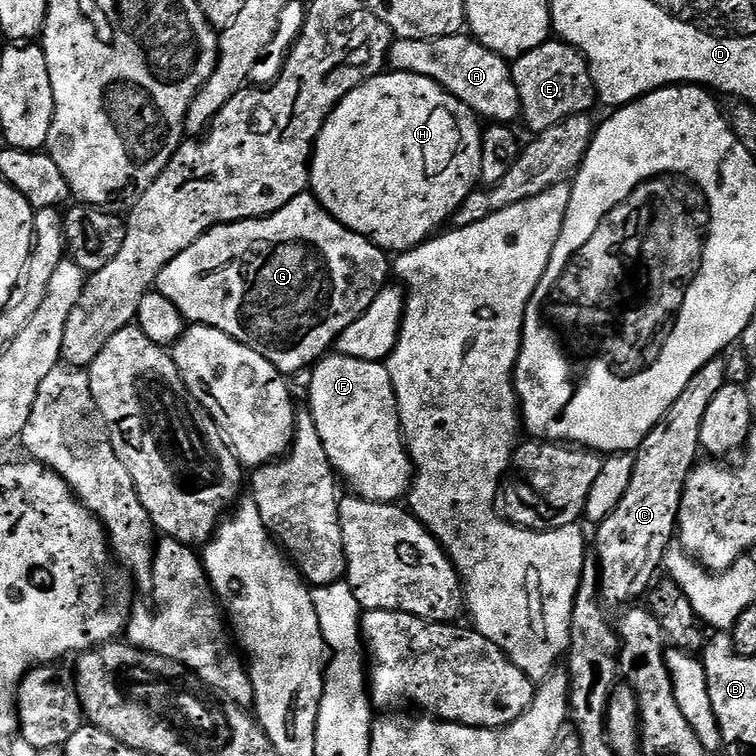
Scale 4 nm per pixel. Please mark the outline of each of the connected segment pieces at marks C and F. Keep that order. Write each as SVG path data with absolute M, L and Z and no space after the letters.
M724 358L706 362L690 382L686 390L678 394L674 406L666 410L663 418L646 434L639 448L635 449L634 474L622 502L614 514L595 529L596 549L594 555L600 566L600 599L609 609L631 605L645 595L661 567L668 545L678 532L680 503L688 476L701 455L700 431L706 409L714 402L714 394L729 383L728 364Z
M328 354L312 368L312 381L306 390L307 407L312 409L318 438L326 446L337 477L349 484L361 500L394 504L409 495L414 469L404 444L400 411L394 382L379 360L359 360Z

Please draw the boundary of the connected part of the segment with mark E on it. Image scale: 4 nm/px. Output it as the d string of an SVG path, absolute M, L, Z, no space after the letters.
M550 38L542 46L522 54L511 61L514 86L518 86L518 98L522 124L535 134L550 130L558 122L571 116L591 113L592 103L597 103L596 87L588 69L588 60L574 46L559 38Z

